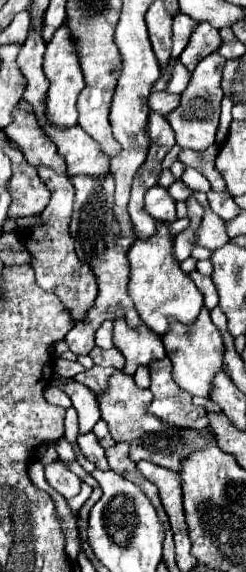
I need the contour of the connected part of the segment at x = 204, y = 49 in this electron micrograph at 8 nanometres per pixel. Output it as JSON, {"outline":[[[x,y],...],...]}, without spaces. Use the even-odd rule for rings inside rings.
{"outline":[[[200,22],[188,42],[188,46],[184,48],[184,52],[180,54],[180,62],[192,72],[196,68],[196,64],[212,54],[214,50],[218,50],[218,46],[222,44],[220,34],[216,28],[212,28],[208,22]]]}

